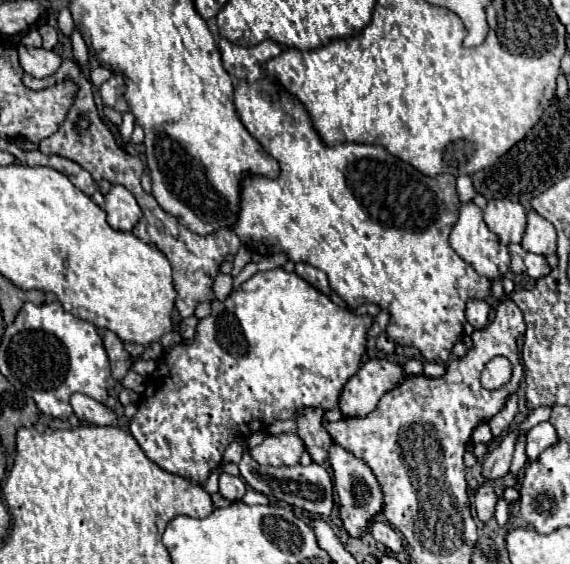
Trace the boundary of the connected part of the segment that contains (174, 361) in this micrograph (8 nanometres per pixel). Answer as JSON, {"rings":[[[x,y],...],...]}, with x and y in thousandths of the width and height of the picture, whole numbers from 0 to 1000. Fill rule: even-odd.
{"rings":[[[482,475],[482,479],[468,479],[468,482],[451,482],[444,486],[433,500],[423,504],[419,514],[409,514],[395,532],[374,532],[370,535],[370,557],[353,564],[346,574],[346,596],[339,603],[318,603],[314,610],[300,613],[279,638],[272,649],[272,660],[261,667],[258,681],[254,681],[254,695],[247,699],[247,713],[244,713],[244,727],[237,734],[237,741],[226,752],[226,762],[233,770],[233,777],[240,780],[240,787],[251,794],[251,801],[258,805],[261,816],[268,816],[279,830],[328,848],[342,858],[356,858],[370,837],[370,830],[377,830],[388,819],[388,809],[398,794],[398,787],[405,787],[416,777],[433,780],[444,766],[454,762],[468,762],[482,745],[507,745],[507,741],[521,741],[521,730],[528,723],[560,723],[567,730],[591,723],[602,684],[609,681],[609,674],[630,656],[633,649],[633,635],[640,628],[640,606],[644,606],[644,585],[654,574],[654,564],[647,560],[626,560],[616,550],[605,550],[598,543],[588,543],[577,525],[563,521],[560,514],[553,514],[542,500],[535,500],[532,493],[525,493],[518,482],[500,482],[496,475]]]}

